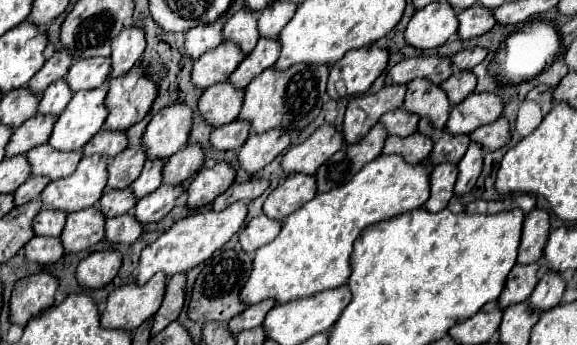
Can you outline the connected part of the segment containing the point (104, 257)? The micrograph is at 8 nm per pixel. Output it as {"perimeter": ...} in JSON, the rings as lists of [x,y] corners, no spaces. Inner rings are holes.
{"perimeter":[[[97,250],[83,258],[77,266],[77,280],[85,288],[101,288],[109,284],[119,268],[121,268],[121,254],[117,250]]]}

